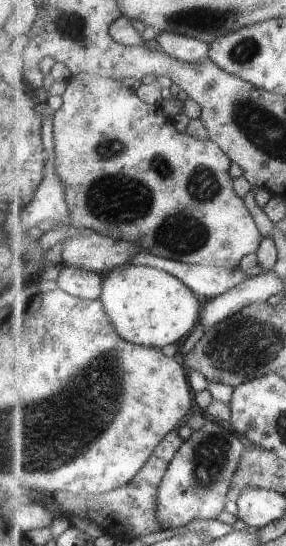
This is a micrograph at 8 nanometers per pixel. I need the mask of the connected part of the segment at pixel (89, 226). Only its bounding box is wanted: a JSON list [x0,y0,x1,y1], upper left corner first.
[54,74,263,269]

